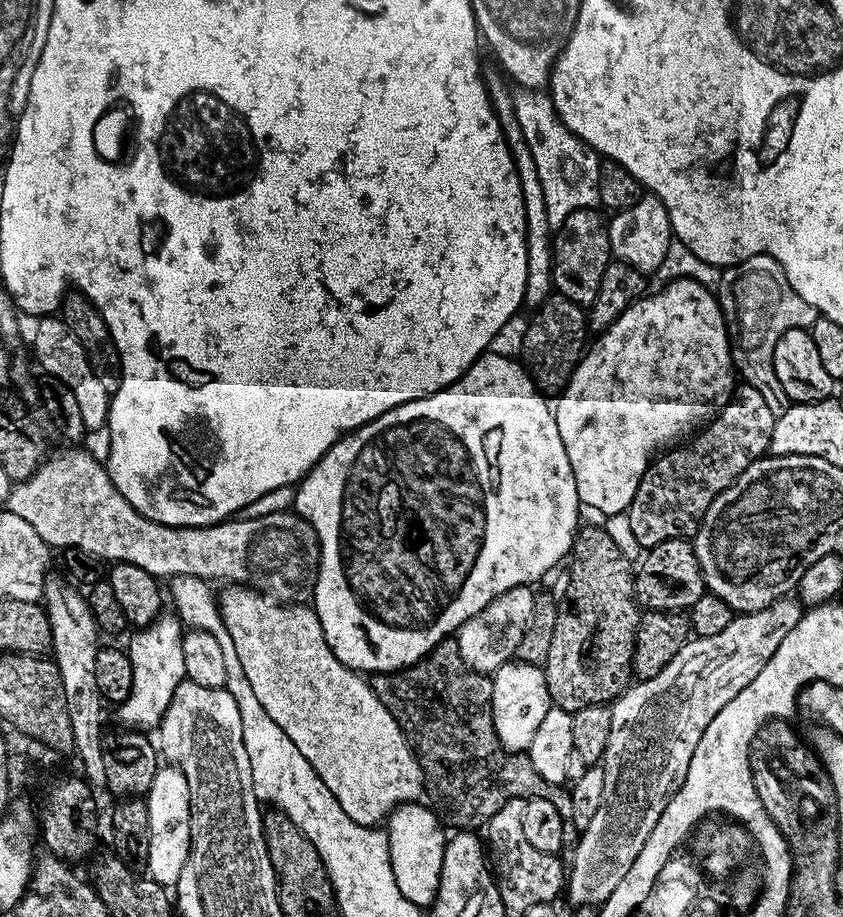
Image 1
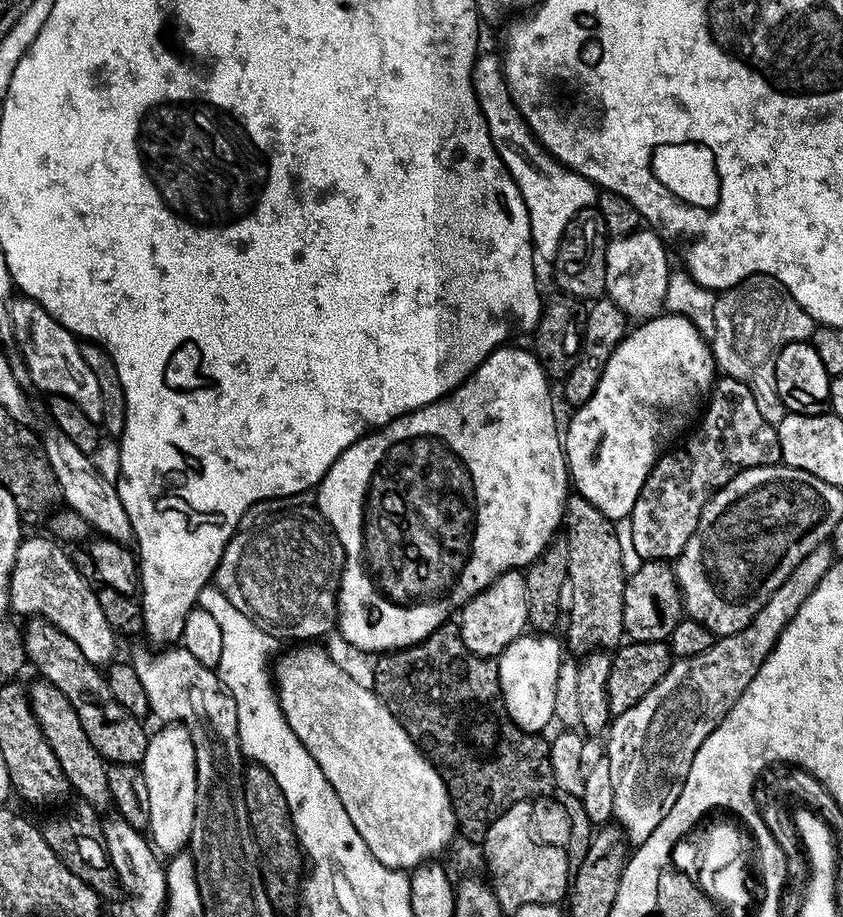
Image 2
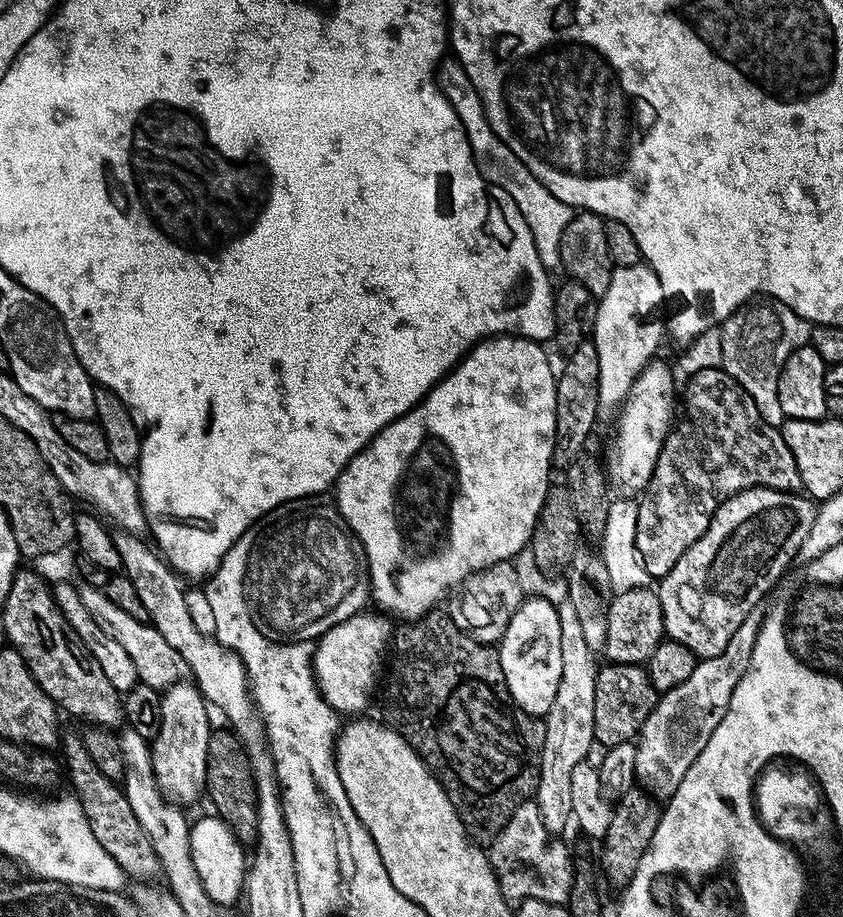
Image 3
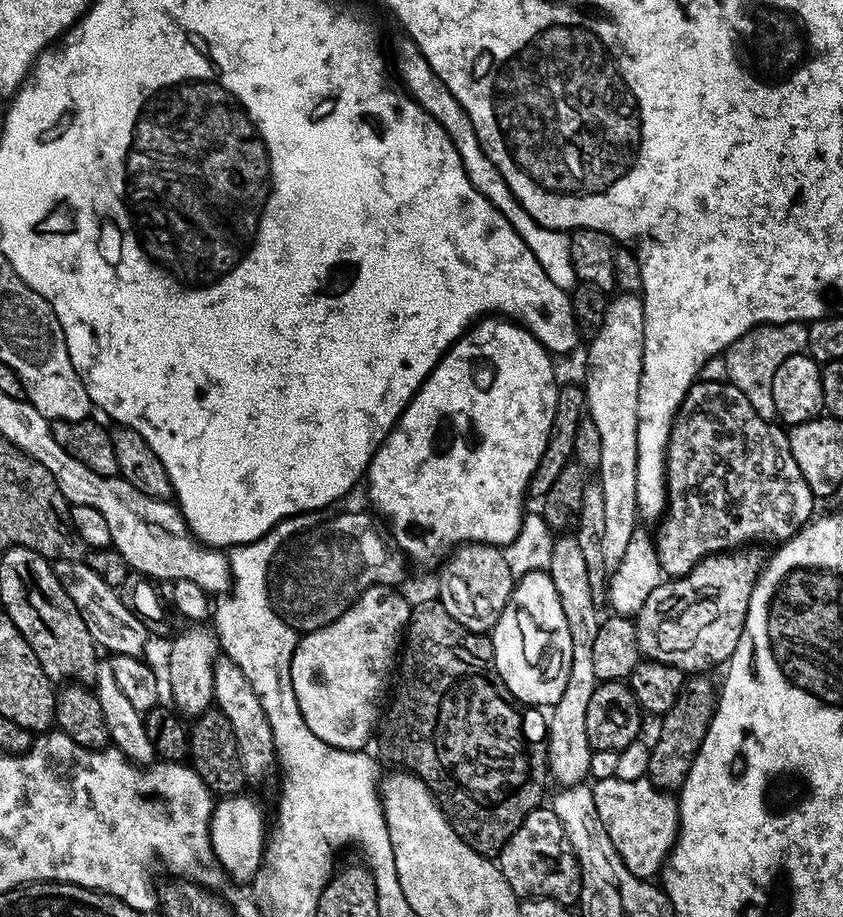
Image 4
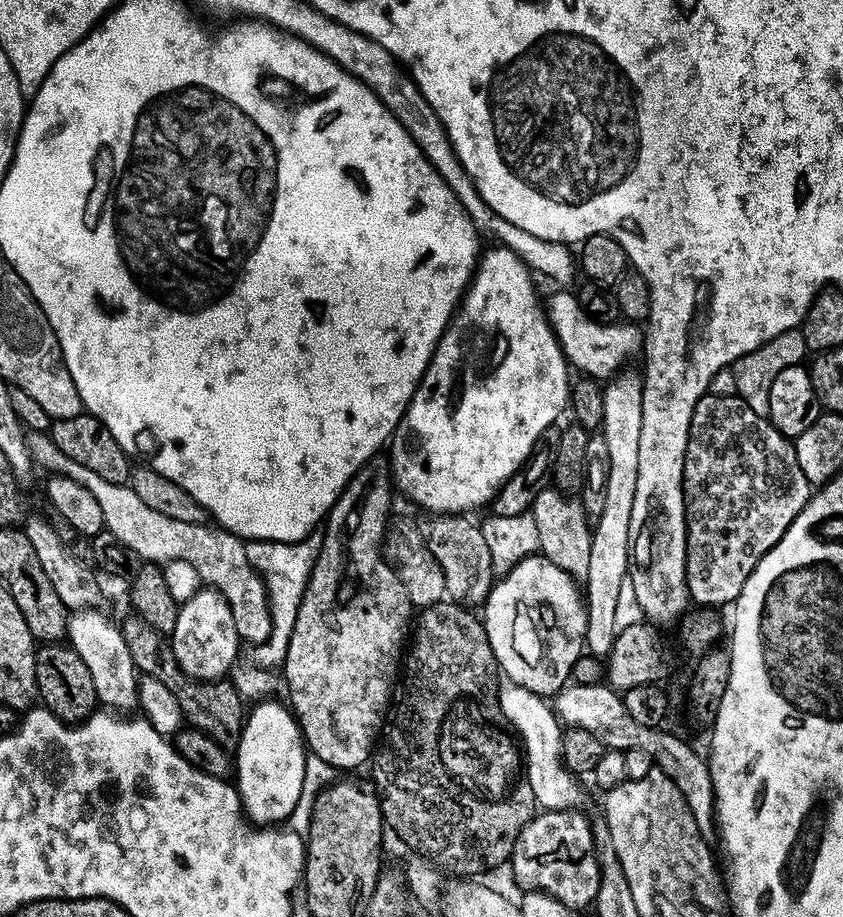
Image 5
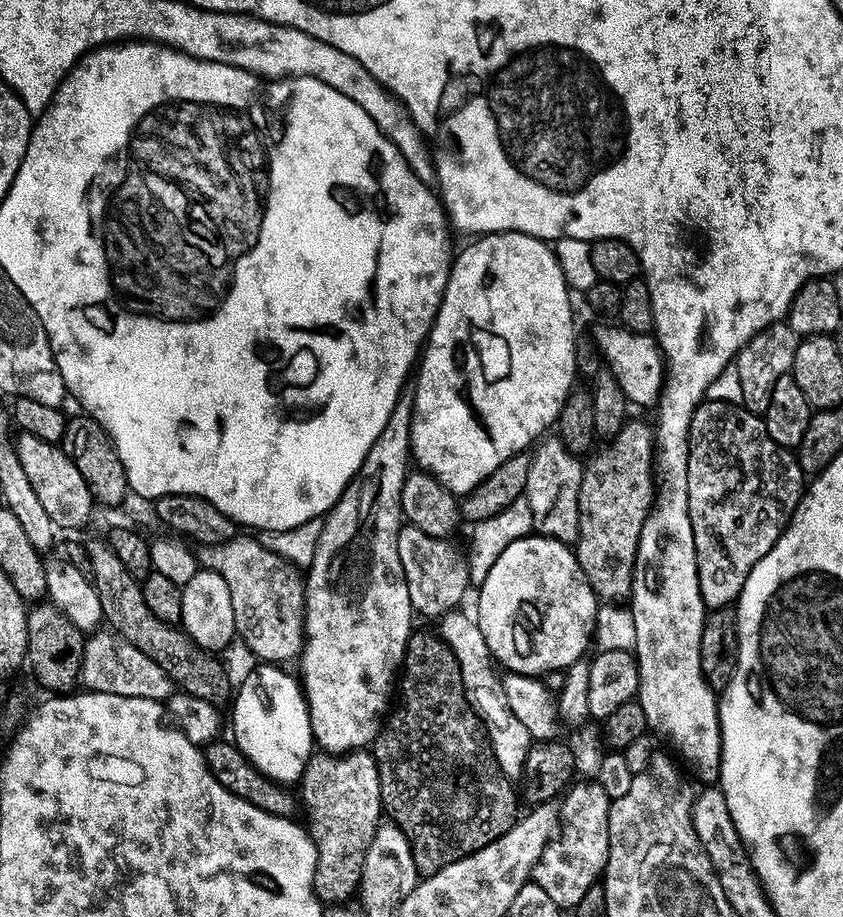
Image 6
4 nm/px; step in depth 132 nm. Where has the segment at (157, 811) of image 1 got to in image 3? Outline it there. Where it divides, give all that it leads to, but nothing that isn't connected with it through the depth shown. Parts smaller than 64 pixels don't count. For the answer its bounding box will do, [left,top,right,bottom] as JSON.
[151,682,213,806]

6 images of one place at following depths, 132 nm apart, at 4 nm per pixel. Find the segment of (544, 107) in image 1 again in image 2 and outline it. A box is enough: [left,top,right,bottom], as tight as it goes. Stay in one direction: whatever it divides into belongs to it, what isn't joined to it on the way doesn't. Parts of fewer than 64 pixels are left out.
[472,55,598,261]

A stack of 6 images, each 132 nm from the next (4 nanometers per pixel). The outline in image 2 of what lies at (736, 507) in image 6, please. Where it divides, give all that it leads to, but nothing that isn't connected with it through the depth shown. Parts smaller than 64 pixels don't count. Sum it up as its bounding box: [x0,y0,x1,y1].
[630,379,781,561]

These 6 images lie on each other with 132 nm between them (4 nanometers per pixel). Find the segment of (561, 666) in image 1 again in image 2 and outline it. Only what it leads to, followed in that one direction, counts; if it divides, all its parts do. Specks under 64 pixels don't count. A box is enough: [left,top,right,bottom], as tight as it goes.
[564,494,626,650]

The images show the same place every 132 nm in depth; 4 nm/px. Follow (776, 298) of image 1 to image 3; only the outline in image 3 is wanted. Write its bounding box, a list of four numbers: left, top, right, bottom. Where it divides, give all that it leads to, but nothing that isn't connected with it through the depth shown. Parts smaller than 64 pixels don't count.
[720,298,813,428]

